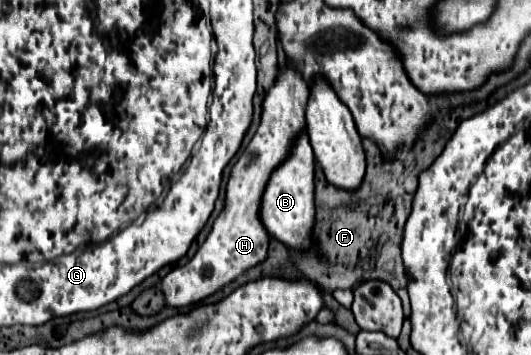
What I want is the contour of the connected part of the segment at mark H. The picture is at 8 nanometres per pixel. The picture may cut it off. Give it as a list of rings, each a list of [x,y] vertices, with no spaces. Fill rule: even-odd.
[[[287,65],[283,73],[277,73],[277,81],[263,101],[261,125],[231,171],[227,183],[227,201],[223,211],[215,219],[211,233],[187,265],[173,269],[163,279],[163,293],[167,305],[185,307],[191,303],[199,303],[201,299],[213,295],[215,291],[235,281],[247,269],[267,259],[269,233],[259,219],[261,195],[275,167],[279,167],[291,155],[291,143],[295,143],[295,139],[305,131],[307,99],[309,87],[303,83],[301,75],[293,71],[291,65]]]

